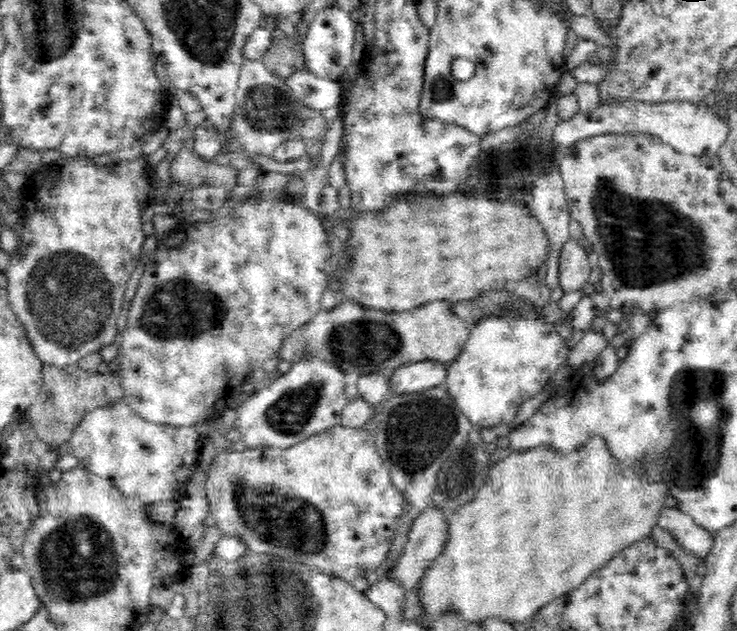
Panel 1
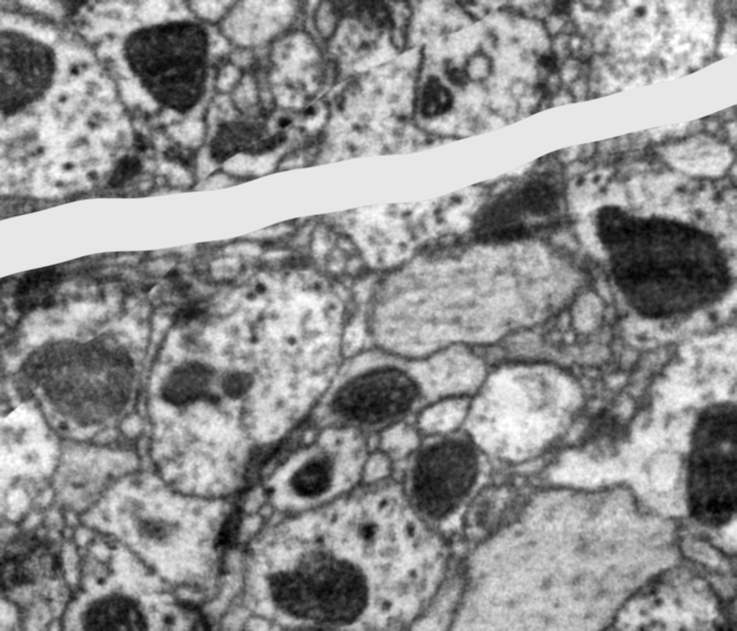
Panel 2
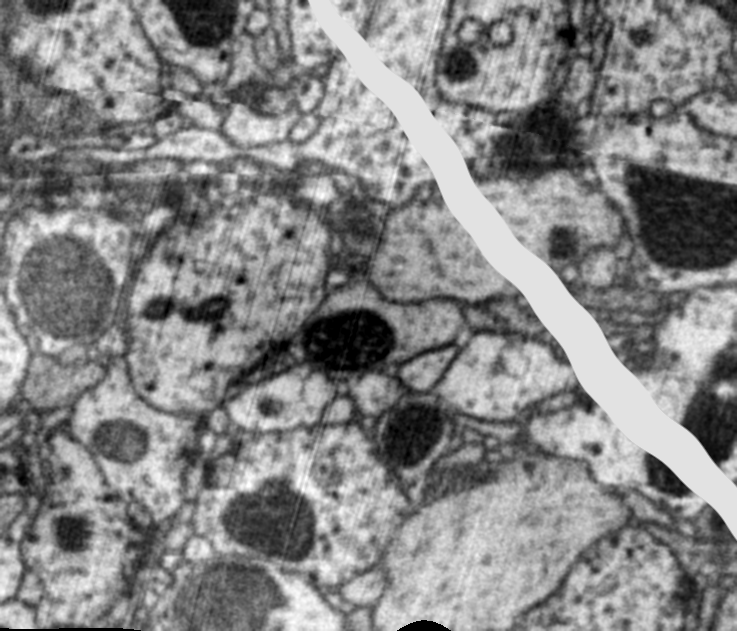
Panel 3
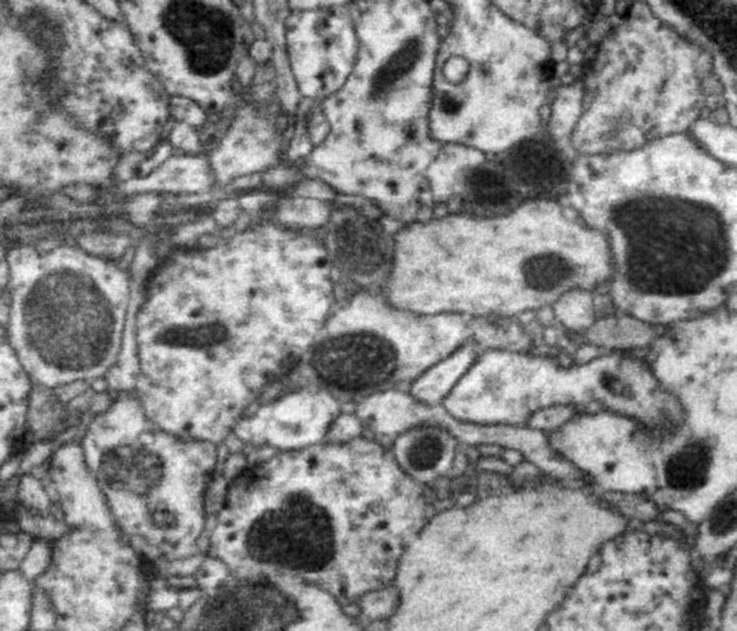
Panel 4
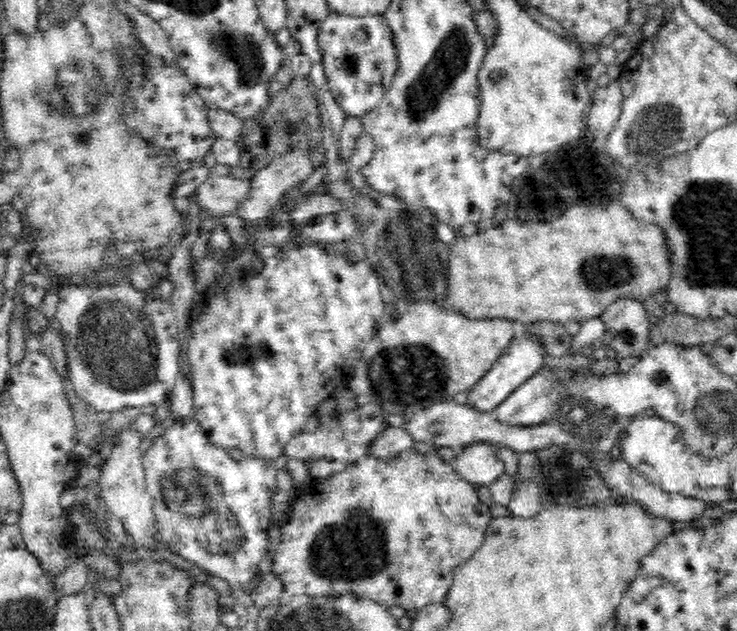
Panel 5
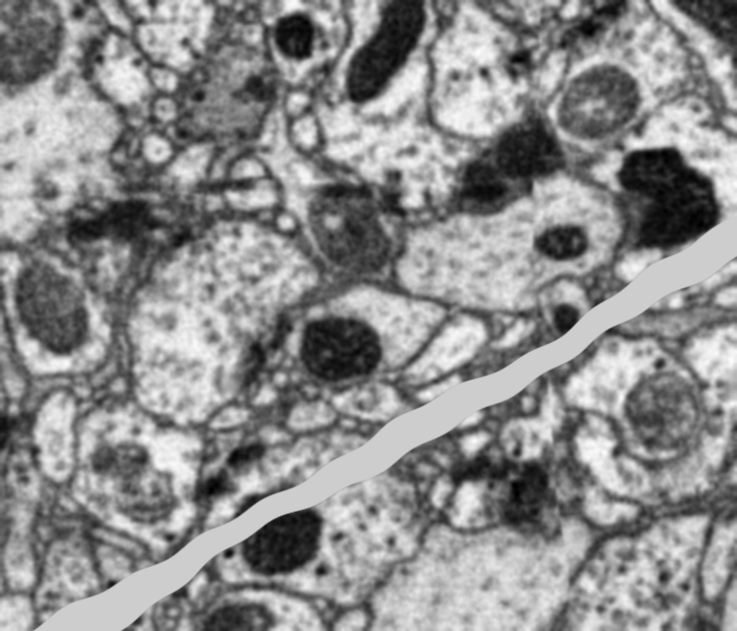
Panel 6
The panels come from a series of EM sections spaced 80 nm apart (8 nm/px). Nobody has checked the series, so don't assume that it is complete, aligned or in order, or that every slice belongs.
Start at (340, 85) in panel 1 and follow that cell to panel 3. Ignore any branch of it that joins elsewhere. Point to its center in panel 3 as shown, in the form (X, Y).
(306, 92)

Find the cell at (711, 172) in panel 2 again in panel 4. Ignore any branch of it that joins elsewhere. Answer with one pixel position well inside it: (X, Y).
(722, 142)

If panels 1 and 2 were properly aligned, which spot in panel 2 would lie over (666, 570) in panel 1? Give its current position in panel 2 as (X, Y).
(702, 602)

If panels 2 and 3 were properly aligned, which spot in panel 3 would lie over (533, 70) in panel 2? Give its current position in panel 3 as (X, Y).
(556, 43)

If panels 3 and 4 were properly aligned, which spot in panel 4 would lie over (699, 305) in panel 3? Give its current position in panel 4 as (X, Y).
(675, 333)

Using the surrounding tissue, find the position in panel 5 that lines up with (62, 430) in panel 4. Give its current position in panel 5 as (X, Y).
(118, 453)

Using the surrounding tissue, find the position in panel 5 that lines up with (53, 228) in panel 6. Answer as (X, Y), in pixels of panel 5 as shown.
(118, 275)

